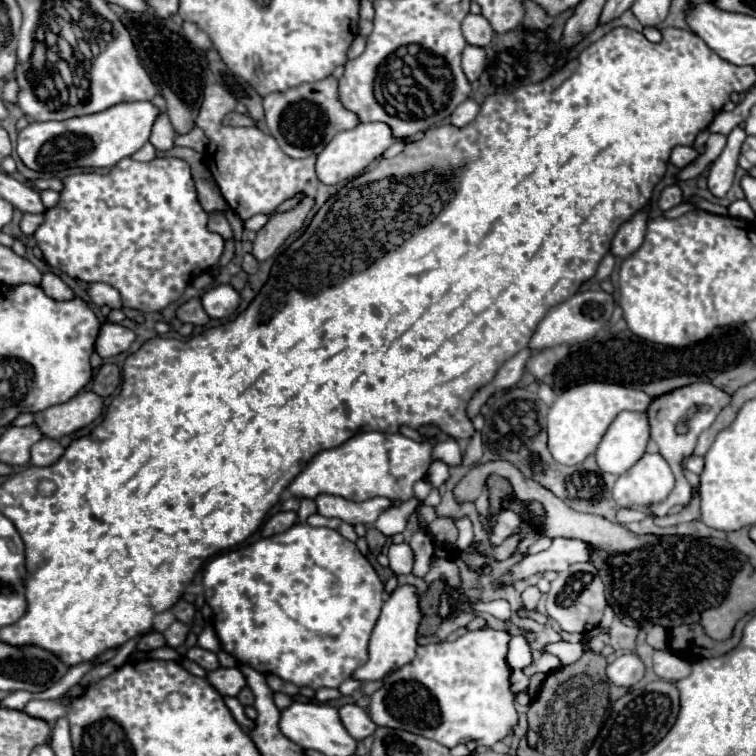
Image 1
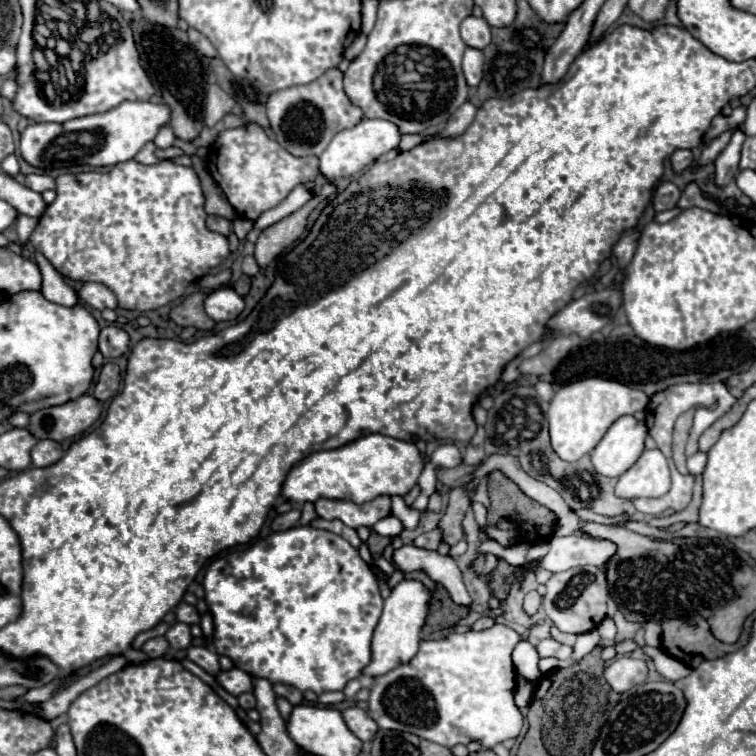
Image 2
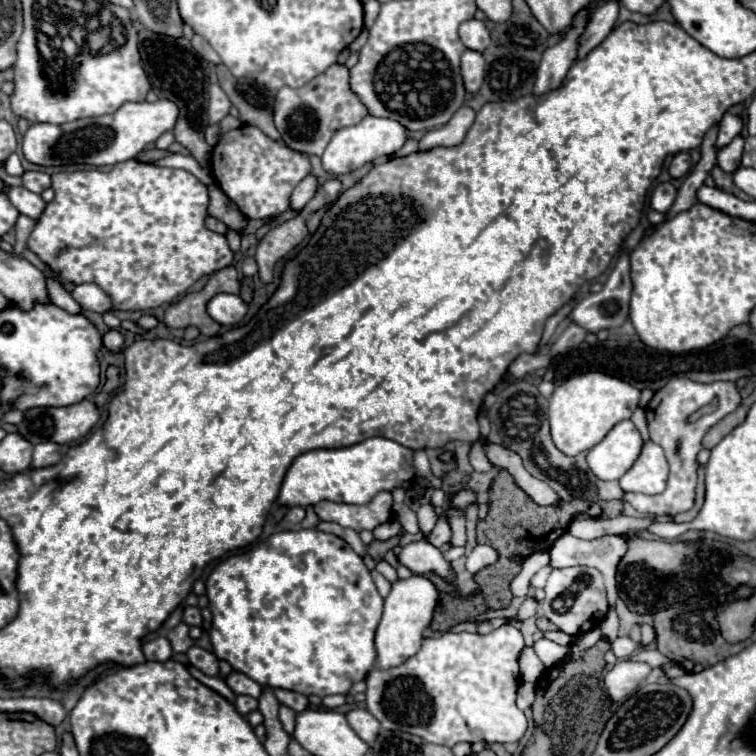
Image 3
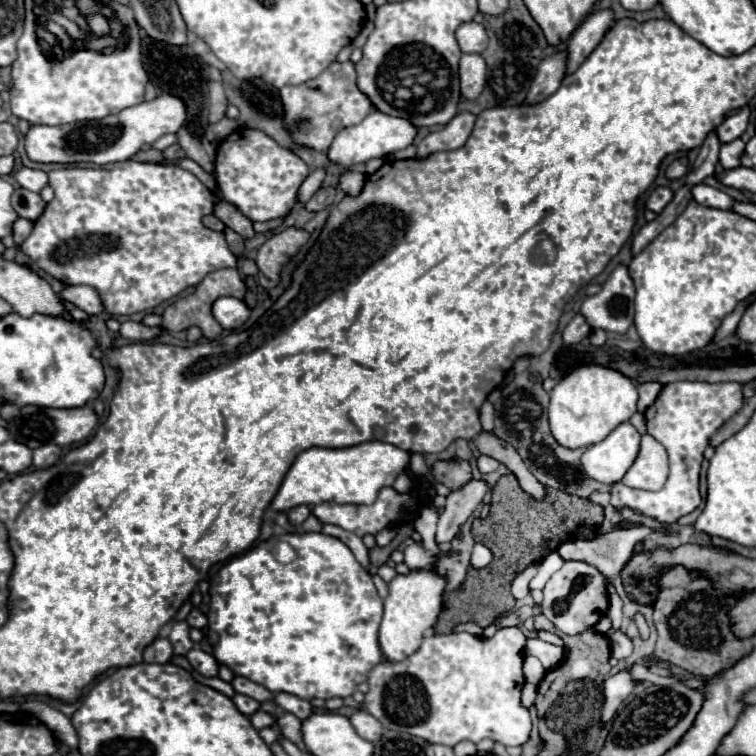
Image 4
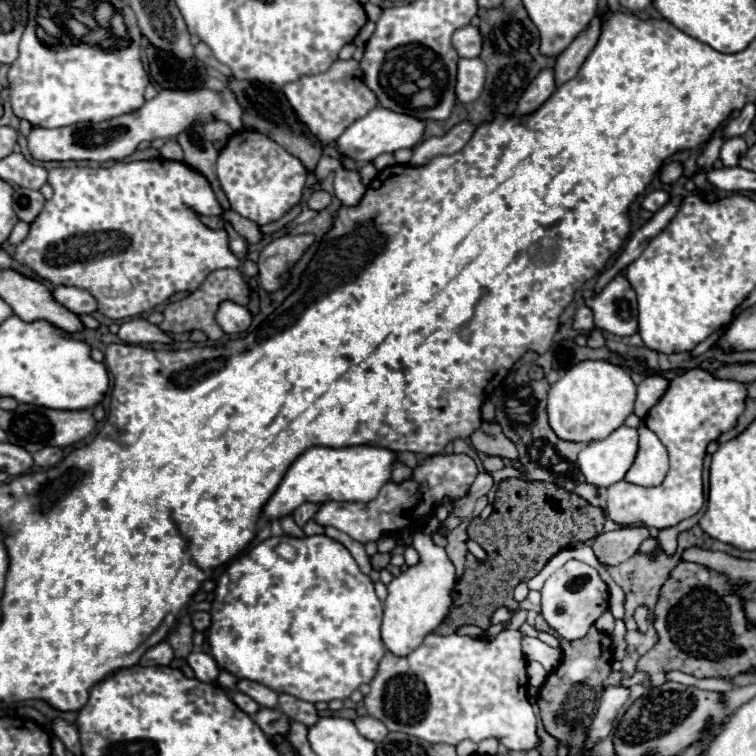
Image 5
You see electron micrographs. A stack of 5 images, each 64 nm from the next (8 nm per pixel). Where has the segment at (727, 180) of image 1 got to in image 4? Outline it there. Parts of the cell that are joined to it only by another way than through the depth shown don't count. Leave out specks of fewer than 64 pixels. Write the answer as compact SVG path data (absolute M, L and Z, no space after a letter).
M740 138L728 142L728 144L722 144L720 148L720 164L724 166L724 170L730 170L730 168L738 168L740 166L740 156L744 154L744 142Z

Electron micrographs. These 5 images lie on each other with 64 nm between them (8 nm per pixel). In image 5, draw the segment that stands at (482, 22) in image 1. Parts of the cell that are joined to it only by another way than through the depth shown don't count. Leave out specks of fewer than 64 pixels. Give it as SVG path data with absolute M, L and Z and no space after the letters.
M464 26L454 32L452 46L460 58L476 58L482 50L482 36L476 26Z

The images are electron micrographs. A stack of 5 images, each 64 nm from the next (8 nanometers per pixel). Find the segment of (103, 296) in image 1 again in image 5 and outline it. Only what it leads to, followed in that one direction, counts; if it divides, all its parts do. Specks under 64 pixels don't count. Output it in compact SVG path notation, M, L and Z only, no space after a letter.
M58 286L52 292L52 298L74 314L92 314L92 312L96 312L96 300L88 292L72 288L72 286Z

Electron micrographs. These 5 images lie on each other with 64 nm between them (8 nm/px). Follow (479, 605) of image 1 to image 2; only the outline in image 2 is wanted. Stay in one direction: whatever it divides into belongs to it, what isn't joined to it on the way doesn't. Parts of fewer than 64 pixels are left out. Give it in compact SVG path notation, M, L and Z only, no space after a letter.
M406 544L394 552L394 562L404 572L424 570L432 580L442 582L442 586L450 592L456 604L470 606L472 600L462 584L462 574L450 556L442 556L436 550L418 548L414 544Z

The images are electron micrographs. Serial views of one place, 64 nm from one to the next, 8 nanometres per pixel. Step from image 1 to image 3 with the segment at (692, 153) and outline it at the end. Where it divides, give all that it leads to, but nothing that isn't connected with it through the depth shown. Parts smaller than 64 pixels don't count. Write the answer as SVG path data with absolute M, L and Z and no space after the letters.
M688 152L676 154L674 160L672 160L672 164L670 164L670 168L668 168L668 172L670 172L672 178L682 178L682 176L686 176L688 170L690 170L690 154Z

